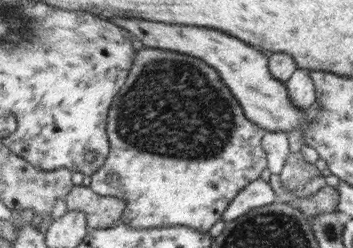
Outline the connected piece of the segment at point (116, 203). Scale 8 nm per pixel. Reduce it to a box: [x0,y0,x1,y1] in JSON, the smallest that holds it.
[66,186,126,229]

